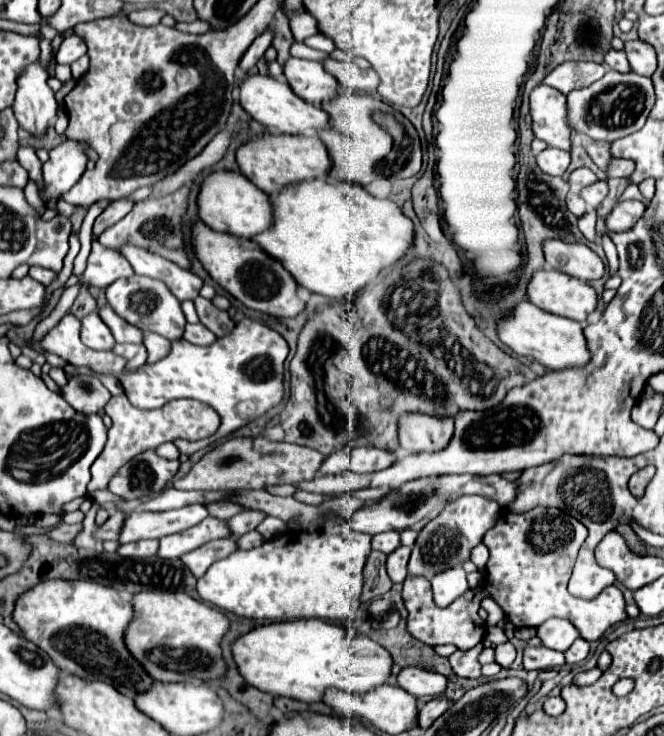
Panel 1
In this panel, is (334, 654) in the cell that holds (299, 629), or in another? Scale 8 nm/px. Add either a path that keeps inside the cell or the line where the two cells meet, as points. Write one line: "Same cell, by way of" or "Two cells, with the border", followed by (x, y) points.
Same cell, by way of (328, 655)

